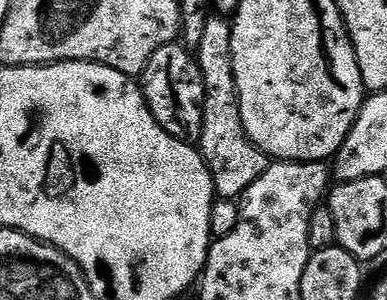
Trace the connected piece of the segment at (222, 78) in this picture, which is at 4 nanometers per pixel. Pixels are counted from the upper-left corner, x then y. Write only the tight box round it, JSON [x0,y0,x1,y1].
[196,16,268,200]

